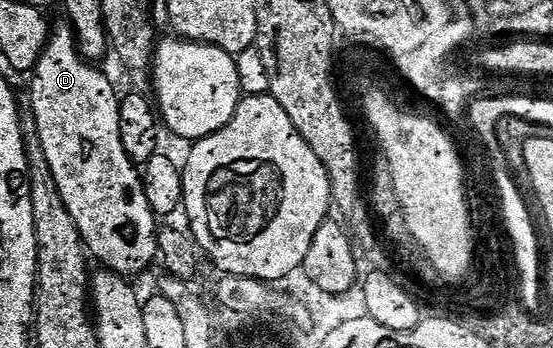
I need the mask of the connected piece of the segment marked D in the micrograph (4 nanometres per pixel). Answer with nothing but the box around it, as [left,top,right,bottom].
[31,22,159,277]

